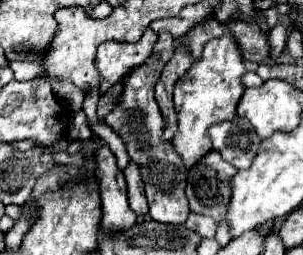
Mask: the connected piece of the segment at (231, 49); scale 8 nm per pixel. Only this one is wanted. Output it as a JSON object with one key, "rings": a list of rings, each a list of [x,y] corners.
{"rings":[[[227,35],[227,37],[211,39],[203,47],[201,59],[197,59],[191,65],[191,69],[175,83],[173,101],[175,101],[177,119],[179,119],[179,129],[171,143],[173,143],[175,151],[185,159],[187,167],[191,167],[193,161],[201,159],[201,155],[209,153],[211,143],[209,143],[207,127],[217,121],[235,119],[237,105],[245,91],[245,85],[243,85],[245,71],[247,71],[247,65],[243,61],[241,49],[239,49],[237,41],[231,35]]]}

